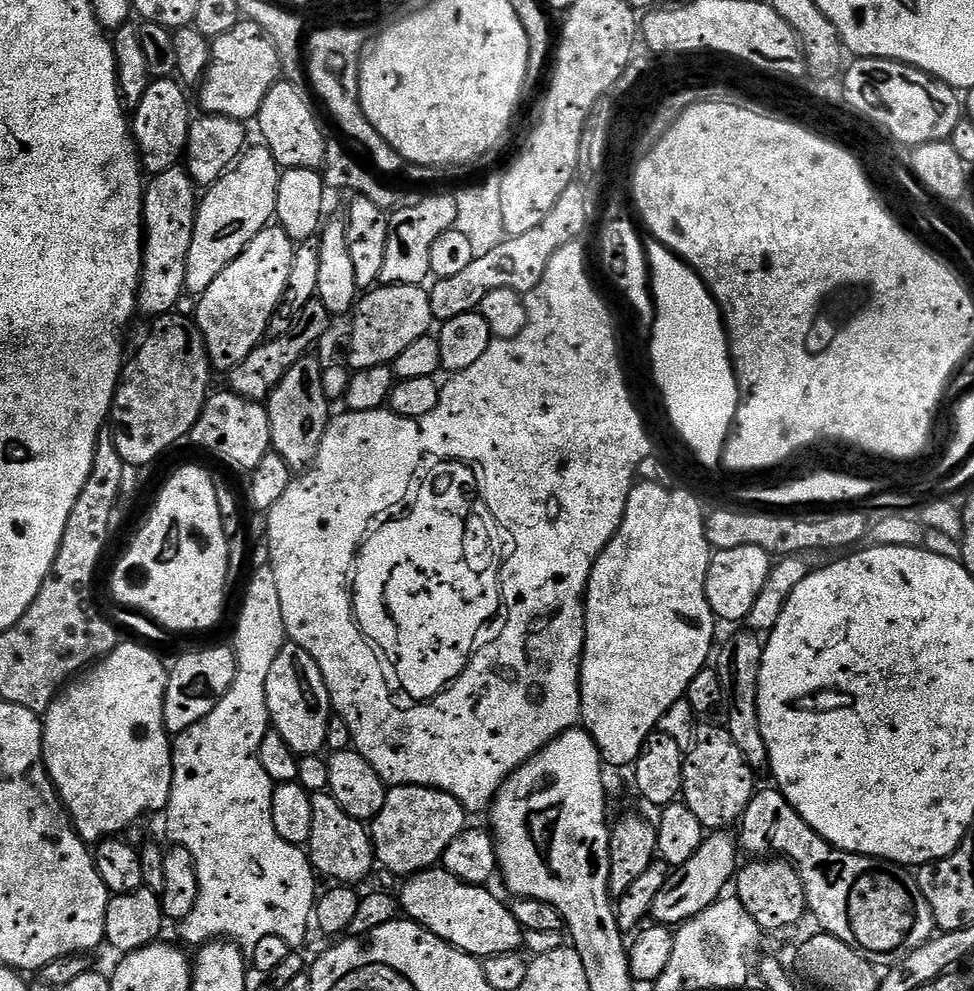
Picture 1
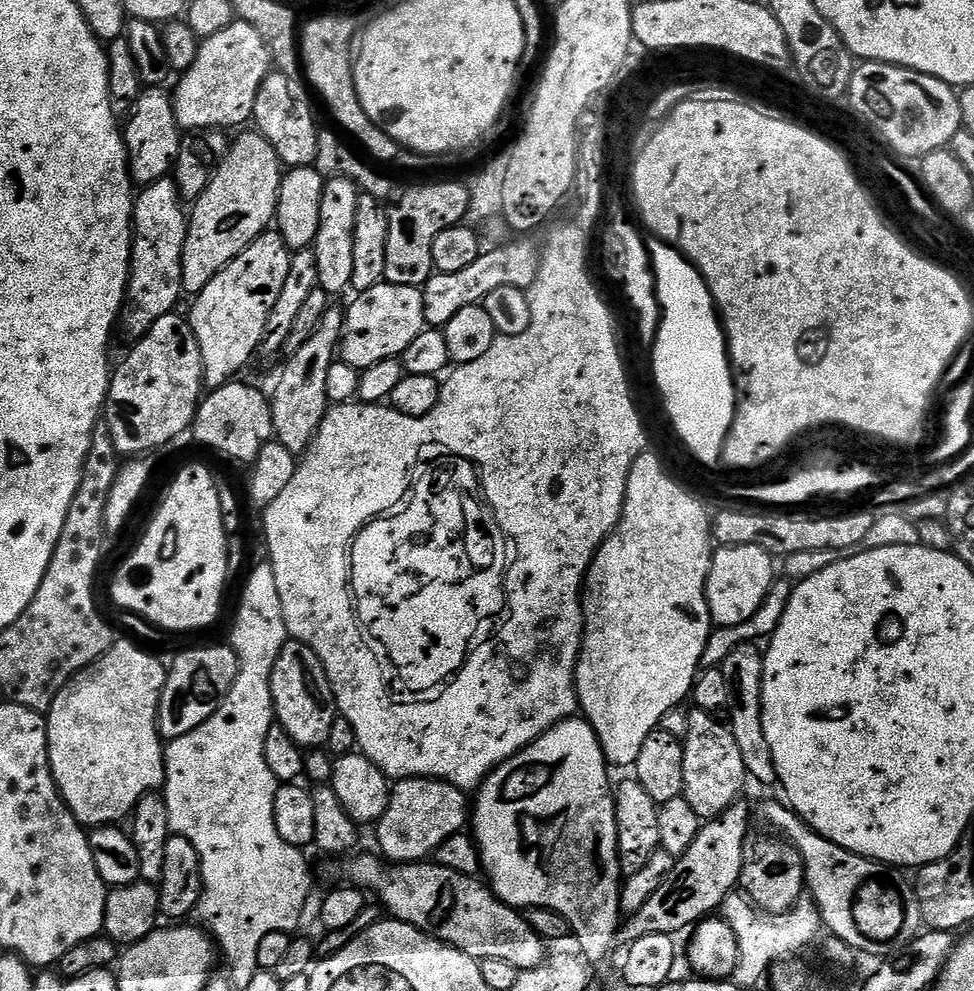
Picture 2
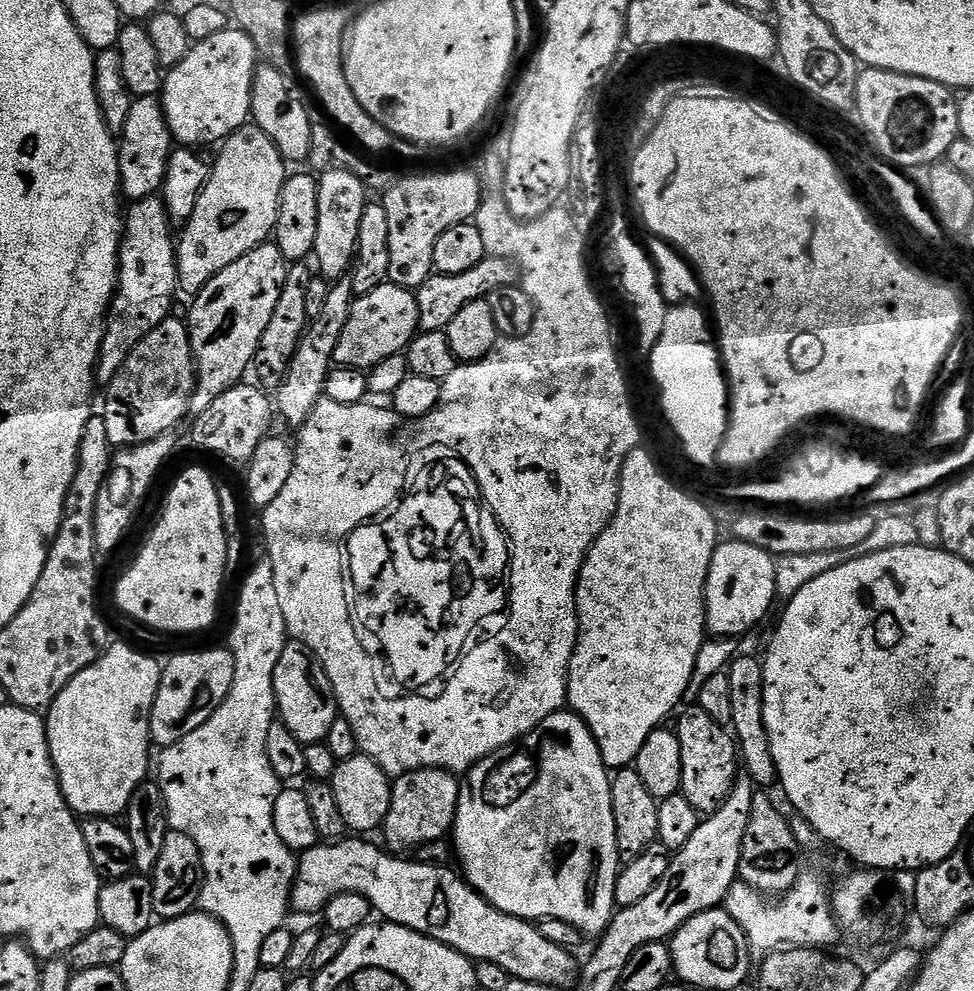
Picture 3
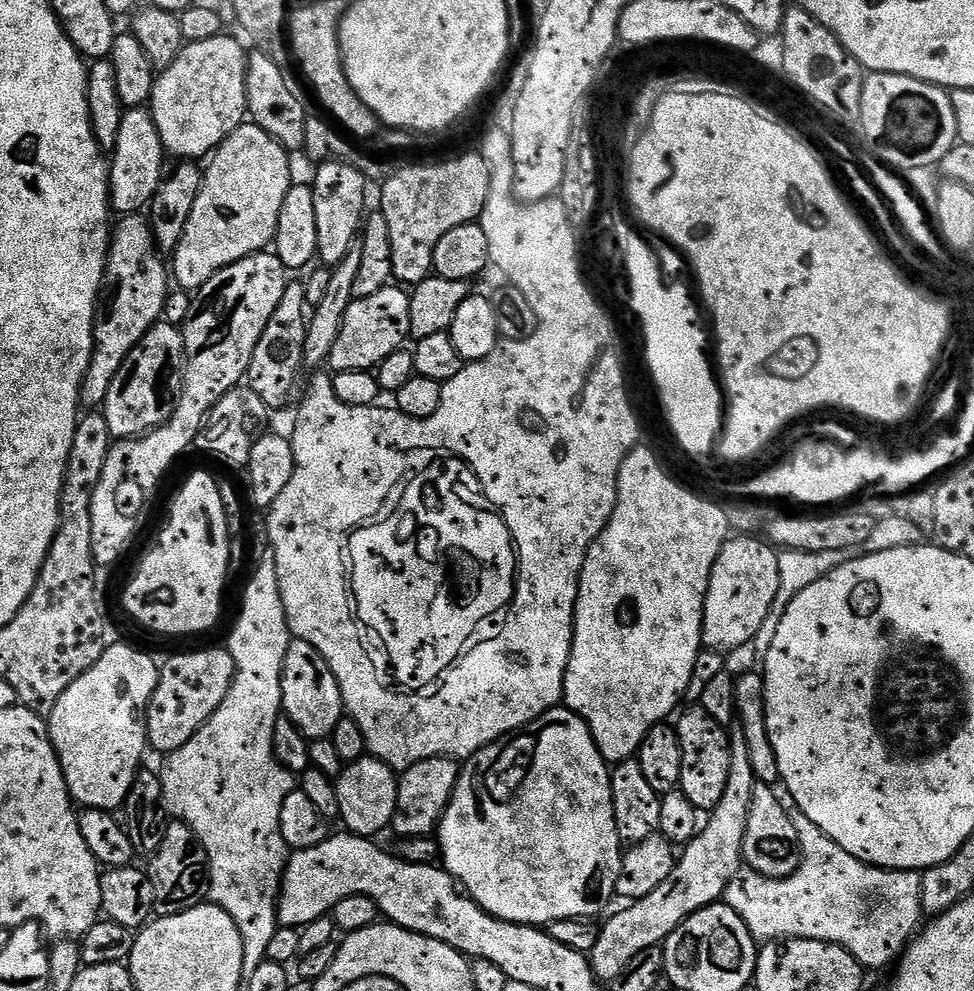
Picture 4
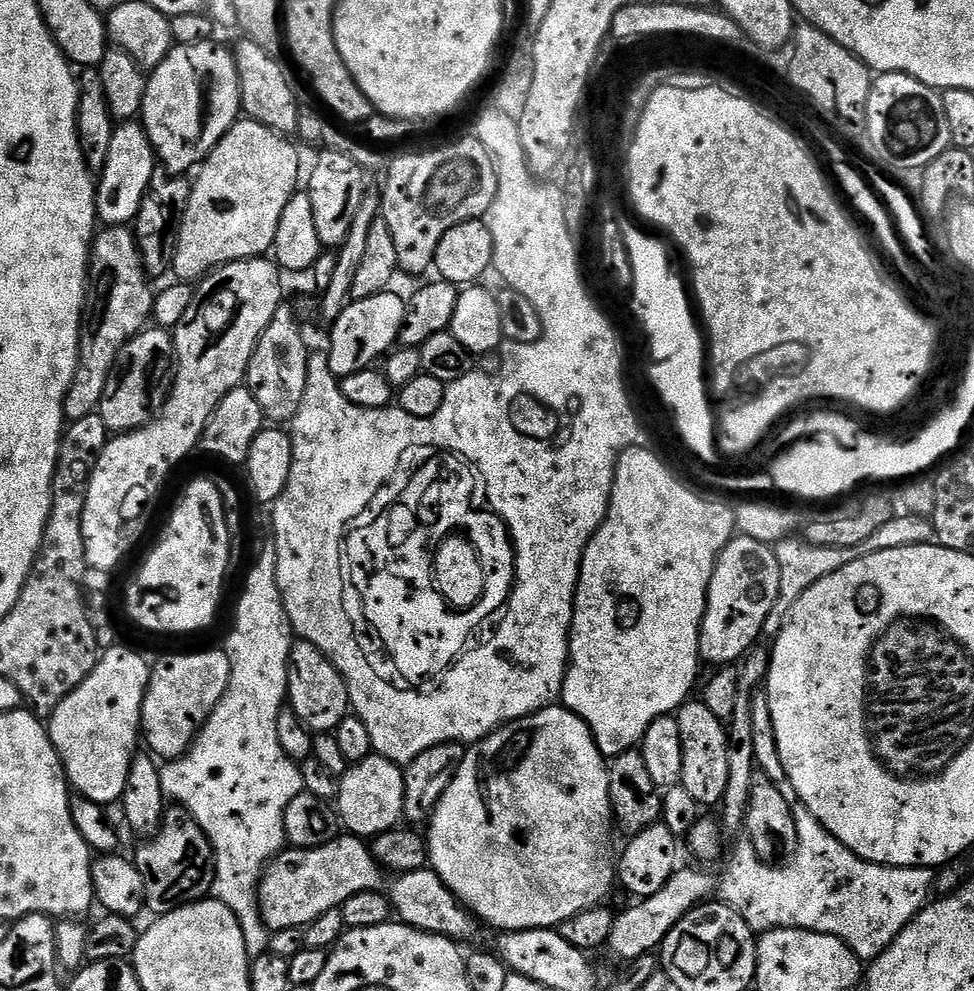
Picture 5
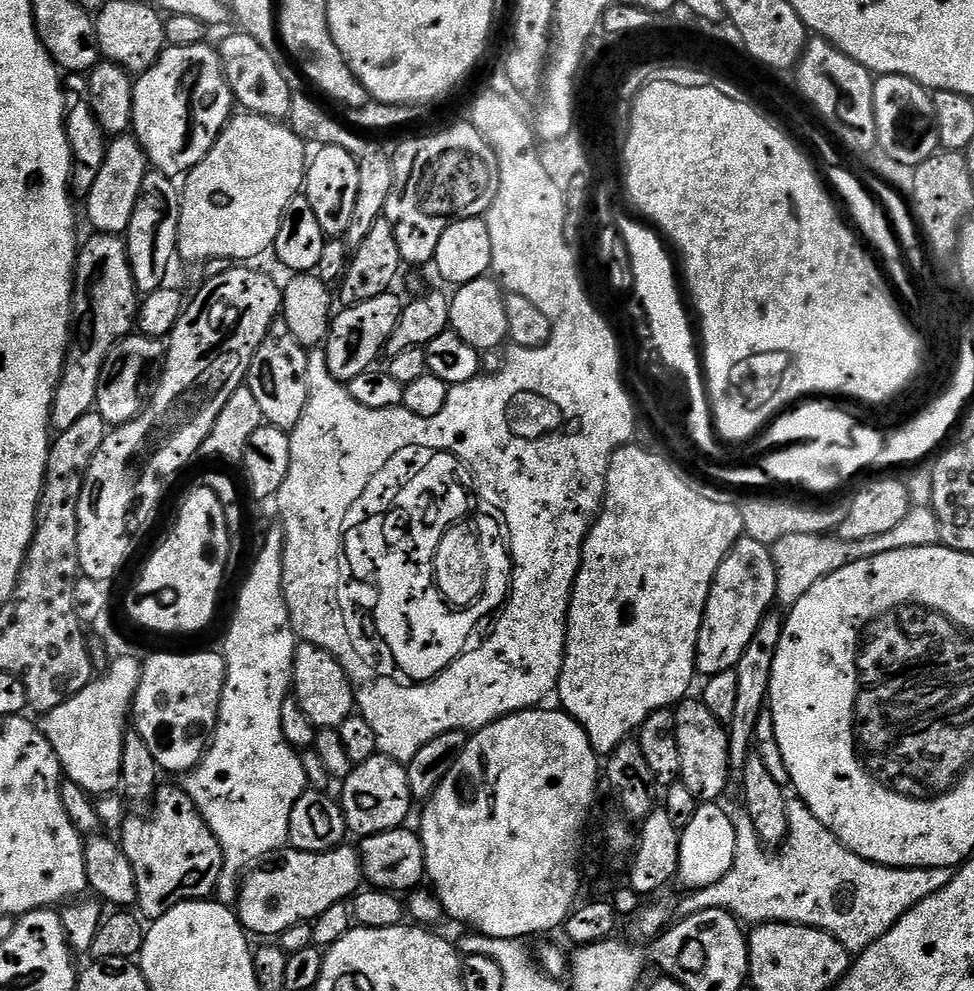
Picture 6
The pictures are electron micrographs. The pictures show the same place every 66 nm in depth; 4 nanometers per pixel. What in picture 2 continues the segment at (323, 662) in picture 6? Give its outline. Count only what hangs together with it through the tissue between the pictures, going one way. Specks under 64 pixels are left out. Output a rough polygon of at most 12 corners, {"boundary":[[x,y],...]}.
{"boundary":[[289,639],[274,662],[275,719],[323,749],[338,709],[318,654]]}

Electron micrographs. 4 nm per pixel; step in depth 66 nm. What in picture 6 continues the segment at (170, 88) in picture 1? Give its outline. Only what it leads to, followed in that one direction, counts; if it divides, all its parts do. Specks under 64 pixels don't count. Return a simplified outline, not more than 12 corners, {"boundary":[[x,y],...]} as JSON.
{"boundary":[[135,136],[109,143],[88,191],[88,220],[124,234],[150,170]]}

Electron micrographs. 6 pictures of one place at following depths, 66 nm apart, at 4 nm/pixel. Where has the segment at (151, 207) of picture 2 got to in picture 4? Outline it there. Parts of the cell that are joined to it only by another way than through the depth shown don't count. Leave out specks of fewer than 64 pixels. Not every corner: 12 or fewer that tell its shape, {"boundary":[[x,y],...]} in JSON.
{"boundary":[[144,214],[110,232],[80,408],[161,323],[170,272]]}

